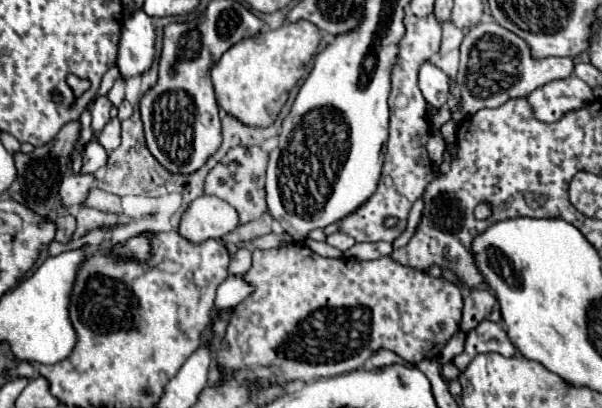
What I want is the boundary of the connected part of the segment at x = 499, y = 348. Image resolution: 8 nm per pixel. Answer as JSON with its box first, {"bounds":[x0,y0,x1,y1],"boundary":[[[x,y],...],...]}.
{"bounds":[453,321,515,369],"boundary":[[[481,321],[473,331],[467,333],[465,339],[465,349],[461,355],[453,359],[457,369],[467,369],[467,365],[473,361],[475,355],[479,353],[501,353],[503,357],[513,357],[515,355],[515,345],[511,345],[507,333],[501,329],[499,323],[493,321]]]}

